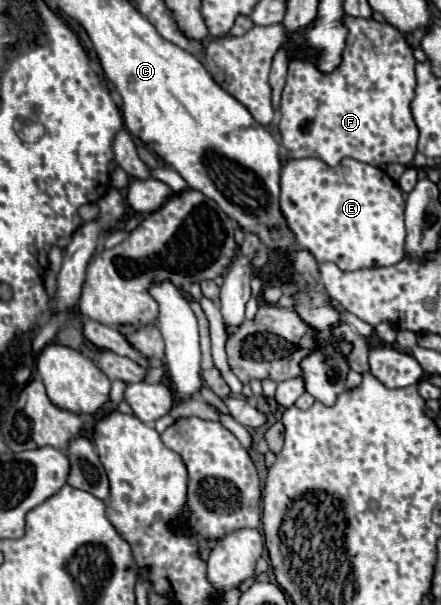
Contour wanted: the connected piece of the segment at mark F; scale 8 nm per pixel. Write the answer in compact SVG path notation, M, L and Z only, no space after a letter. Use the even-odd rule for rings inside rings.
M345 17L349 29L347 47L341 65L331 73L319 73L311 63L291 59L289 75L281 97L279 113L279 133L281 143L287 149L287 159L319 157L327 165L339 165L343 157L357 159L369 165L411 165L417 153L417 127L411 117L411 101L415 97L415 57L407 39L389 23L377 23L373 19Z

